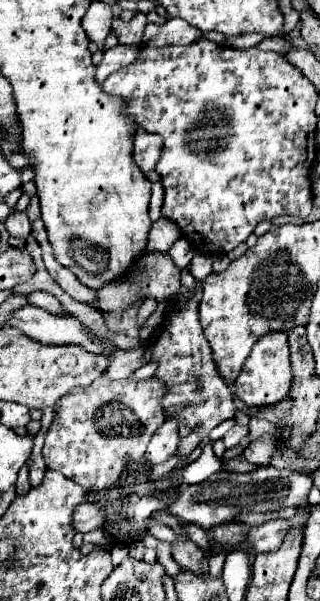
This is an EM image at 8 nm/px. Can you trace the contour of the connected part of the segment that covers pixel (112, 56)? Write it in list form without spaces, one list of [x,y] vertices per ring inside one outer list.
[[[117,44],[111,50],[105,50],[103,52],[103,60],[97,66],[97,70],[95,70],[95,80],[99,84],[103,84],[109,74],[113,74],[119,68],[135,62],[137,56],[139,56],[139,46],[121,46],[121,44]]]

